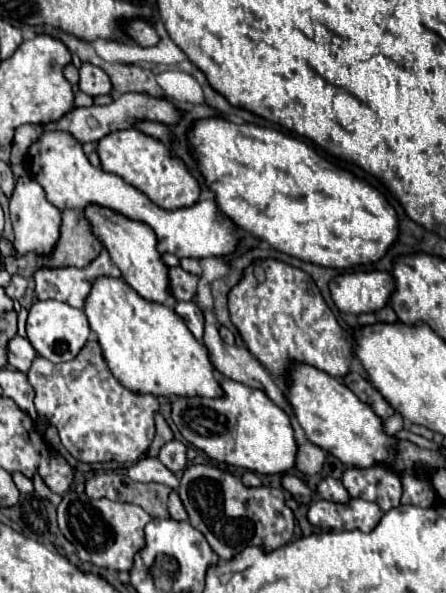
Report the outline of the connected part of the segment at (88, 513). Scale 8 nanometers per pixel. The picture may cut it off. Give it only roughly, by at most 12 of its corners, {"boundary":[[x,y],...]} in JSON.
{"boundary":[[69,492],[59,530],[83,562],[131,570],[153,518]]}

